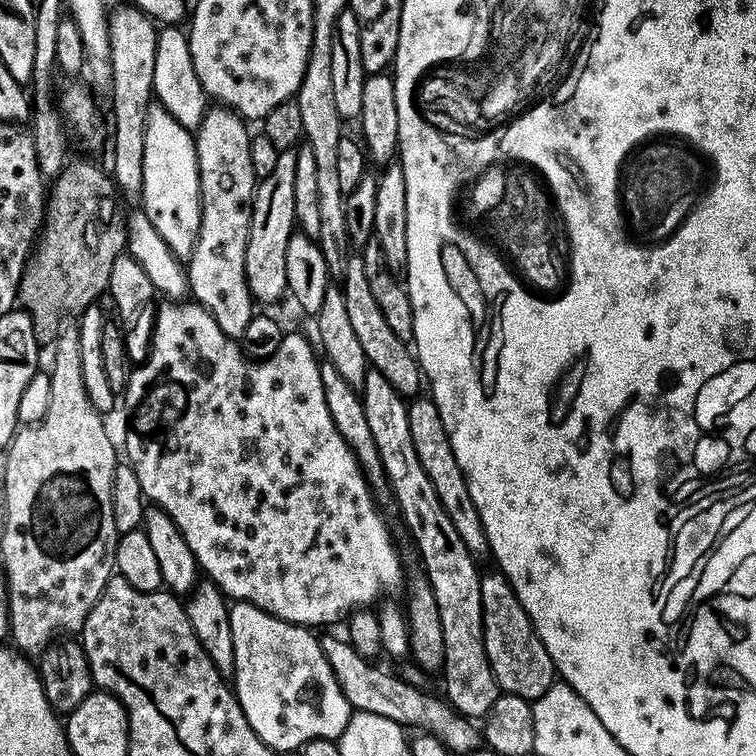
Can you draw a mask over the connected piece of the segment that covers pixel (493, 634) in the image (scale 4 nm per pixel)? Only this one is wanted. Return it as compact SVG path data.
M485 571L480 577L482 630L486 658L490 662L490 670L498 682L501 693L517 695L518 698L531 702L542 698L542 694L550 690L558 673L542 638L538 638L522 602L518 602L518 594L514 594L514 586L510 586L503 572L491 571Z

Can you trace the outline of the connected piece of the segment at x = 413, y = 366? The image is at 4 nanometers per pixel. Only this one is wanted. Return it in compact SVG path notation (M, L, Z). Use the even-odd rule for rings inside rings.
M349 255L342 289L347 317L350 318L351 328L358 336L359 345L365 351L367 363L375 371L382 373L386 382L390 382L390 386L394 386L394 390L398 390L401 396L415 397L419 393L416 391L419 390L420 384L422 388L420 362L416 359L413 349L405 341L400 340L398 334L394 334L394 330L390 330L386 317L382 315L382 309L378 306L378 302L370 290L370 282L366 278L363 255Z

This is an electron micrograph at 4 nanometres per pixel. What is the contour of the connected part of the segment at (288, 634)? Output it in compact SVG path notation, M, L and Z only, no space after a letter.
M236 602L229 607L228 617L230 618L230 630L234 638L234 666L231 675L236 676L236 684L234 680L234 695L237 702L242 706L246 722L254 730L254 734L258 734L258 738L262 738L262 742L267 748L272 749L273 753L292 752L303 749L305 744L309 744L311 740L336 740L346 730L350 709L346 698L342 694L342 690L338 686L338 682L334 678L334 670L330 670L330 662L326 662L324 651L320 649L320 640L312 637L307 627L292 624L288 620L279 620L276 616L263 612L262 609L256 608L253 604L245 604Z

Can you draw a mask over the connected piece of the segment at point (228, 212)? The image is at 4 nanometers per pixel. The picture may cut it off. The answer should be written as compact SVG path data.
M212 106L205 111L203 121L195 131L196 157L198 158L199 166L201 224L199 226L199 234L194 251L189 256L186 266L186 271L188 273L188 287L191 297L211 313L214 320L218 323L219 329L222 330L223 333L235 340L238 340L241 334L245 332L247 323L250 322L250 318L255 315L256 312L255 308L252 308L254 307L254 301L252 295L249 294L248 283L245 281L245 254L246 242L249 238L249 219L252 216L253 194L256 192L258 181L254 174L254 168L251 165L250 159L250 140L252 136L250 132L247 132L245 127L247 127L245 121L237 116L233 110L223 106Z

